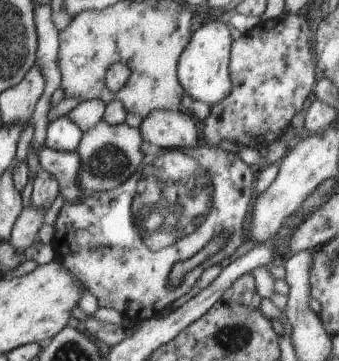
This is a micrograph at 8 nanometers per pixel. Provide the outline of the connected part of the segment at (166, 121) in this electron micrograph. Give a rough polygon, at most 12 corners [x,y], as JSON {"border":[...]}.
{"border":[[152,110],[139,126],[161,149],[198,146],[198,128],[179,110]]}

